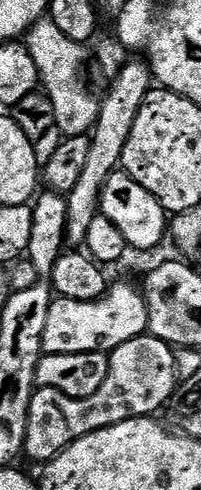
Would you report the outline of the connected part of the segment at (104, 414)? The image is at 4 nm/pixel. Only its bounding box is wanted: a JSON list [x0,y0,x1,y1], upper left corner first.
[23,334,180,466]

